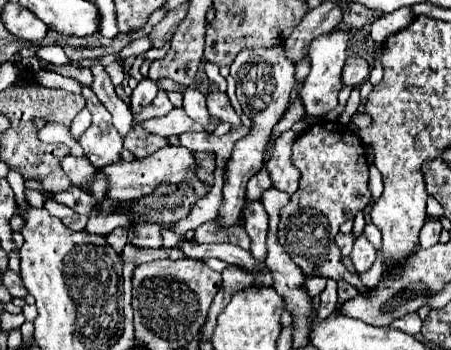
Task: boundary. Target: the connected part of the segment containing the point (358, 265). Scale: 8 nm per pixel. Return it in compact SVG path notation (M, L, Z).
M365 235L357 237L353 251L351 251L351 259L353 259L353 267L357 275L363 275L365 271L369 271L369 267L375 261L375 247L367 241Z

